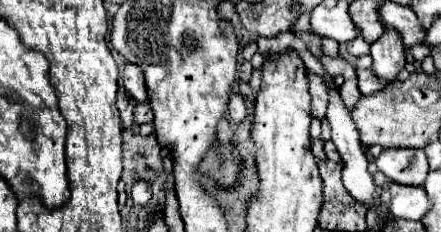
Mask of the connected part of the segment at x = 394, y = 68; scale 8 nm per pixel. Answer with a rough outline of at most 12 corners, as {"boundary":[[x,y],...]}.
{"boundary":[[385,29],[371,43],[373,71],[397,79],[405,47],[397,31]]}

